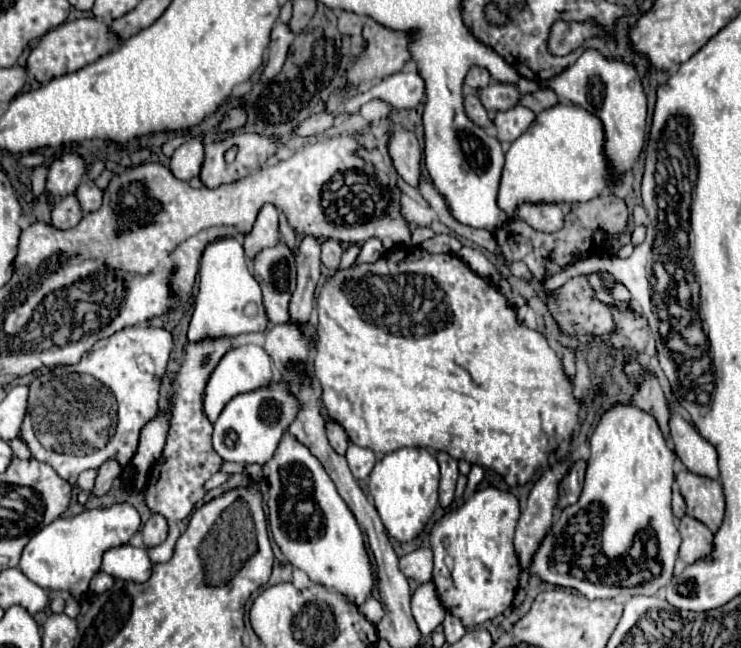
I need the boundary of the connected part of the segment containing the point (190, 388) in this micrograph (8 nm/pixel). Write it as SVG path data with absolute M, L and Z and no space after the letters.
M228 337L204 339L200 343L186 343L184 347L184 361L180 367L176 389L170 399L172 419L170 419L168 441L162 451L162 457L152 467L148 485L144 489L148 507L154 513L164 515L170 525L166 541L160 543L156 549L148 549L152 563L166 563L166 559L170 559L170 555L174 553L174 543L180 535L176 521L182 521L192 513L194 505L206 495L204 481L208 481L222 467L222 457L212 449L212 443L210 443L212 425L202 415L202 387L206 387L206 379L210 377L210 371L214 371L214 367L218 365L218 359L222 359L222 355L228 349L232 349Z

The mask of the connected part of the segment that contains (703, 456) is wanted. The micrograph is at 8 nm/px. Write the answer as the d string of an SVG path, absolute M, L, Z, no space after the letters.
M672 413L670 419L670 439L674 445L674 453L692 473L718 479L716 449L678 413Z

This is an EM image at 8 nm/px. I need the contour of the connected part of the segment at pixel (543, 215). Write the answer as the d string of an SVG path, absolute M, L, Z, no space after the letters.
M524 203L518 207L518 217L542 233L554 233L554 231L564 227L564 213L562 213L560 205Z

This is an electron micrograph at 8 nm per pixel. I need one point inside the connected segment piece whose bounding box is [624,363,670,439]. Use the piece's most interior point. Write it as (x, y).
(650, 398)

